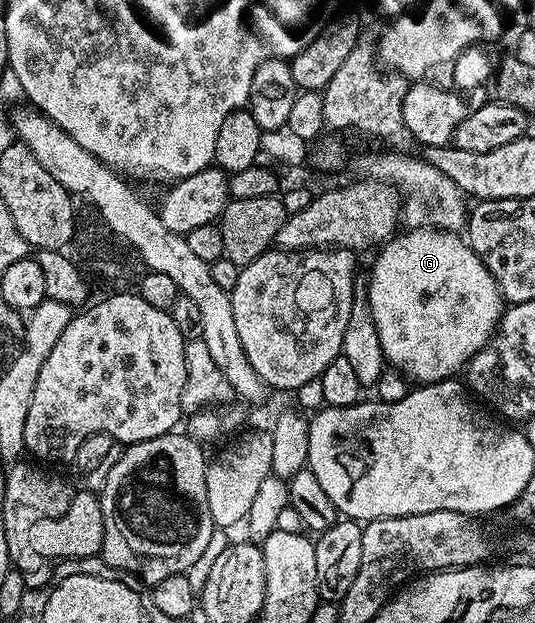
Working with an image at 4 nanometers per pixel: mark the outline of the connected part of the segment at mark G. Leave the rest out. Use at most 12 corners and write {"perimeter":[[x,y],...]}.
{"perimeter":[[396,233],[365,301],[412,383],[455,378],[505,299],[460,235]]}

